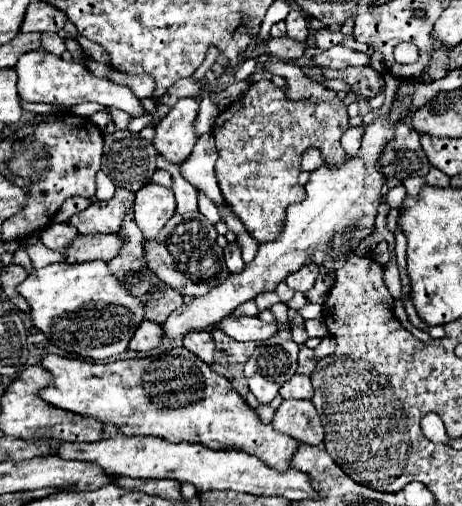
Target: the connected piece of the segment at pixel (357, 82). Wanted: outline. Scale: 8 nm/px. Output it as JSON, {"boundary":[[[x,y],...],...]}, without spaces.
{"boundary":[[[369,65],[367,67],[345,67],[345,69],[339,69],[339,71],[323,69],[323,77],[325,79],[345,81],[349,85],[351,93],[363,95],[367,99],[371,99],[381,89],[381,85],[383,85],[381,73],[377,73]]]}

